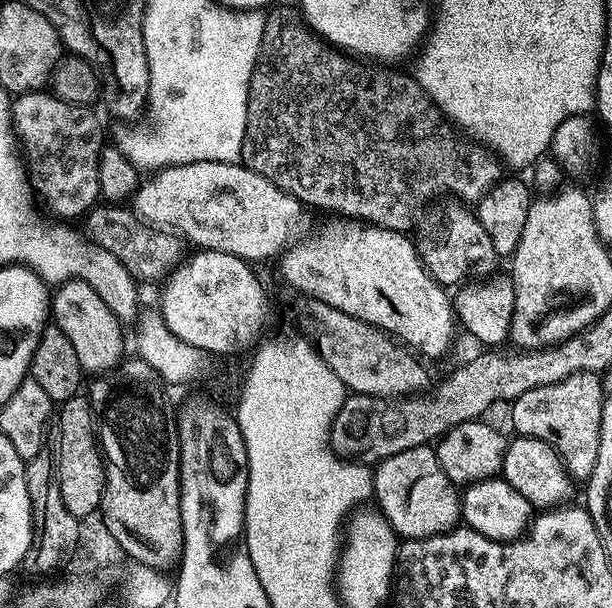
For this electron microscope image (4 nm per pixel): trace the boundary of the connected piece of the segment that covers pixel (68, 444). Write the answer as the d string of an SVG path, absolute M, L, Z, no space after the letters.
M77 396L61 403L60 409L56 414L56 426L58 422L58 454L56 453L56 473L58 476L58 487L60 488L60 496L64 500L64 508L68 508L68 512L72 512L72 516L76 516L79 520L86 520L90 513L97 511L102 504L102 497L106 491L106 464L102 457L100 443L96 433L96 415L92 409L92 402L89 397Z

